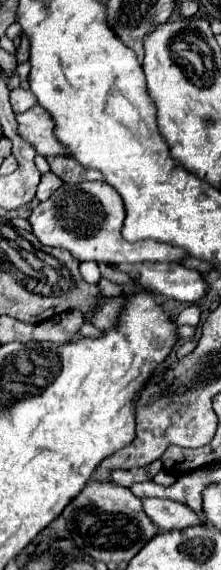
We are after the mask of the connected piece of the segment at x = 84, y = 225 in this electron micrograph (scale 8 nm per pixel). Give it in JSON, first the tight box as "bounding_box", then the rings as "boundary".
{"bounding_box":[30,182,188,264],"boundary":[[[80,182],[80,184],[64,184],[58,188],[46,202],[40,202],[32,214],[30,224],[34,236],[44,246],[56,246],[72,252],[78,260],[106,262],[106,264],[136,264],[136,262],[182,262],[188,254],[176,246],[156,242],[156,240],[140,240],[126,242],[120,234],[126,210],[120,194],[108,186],[106,182]]]}

